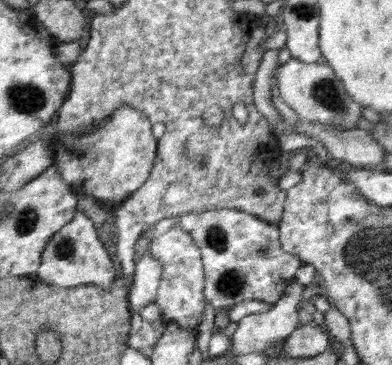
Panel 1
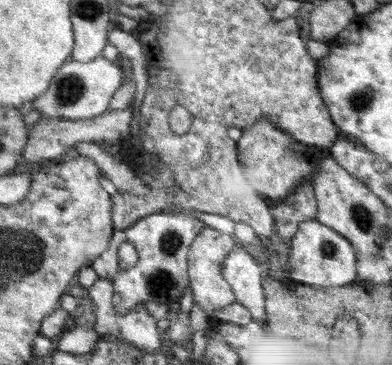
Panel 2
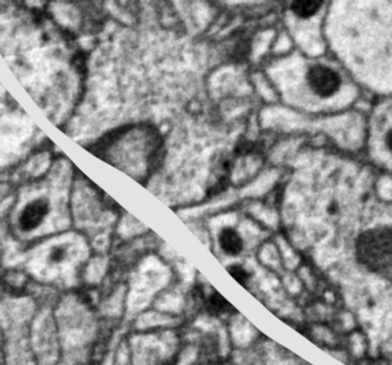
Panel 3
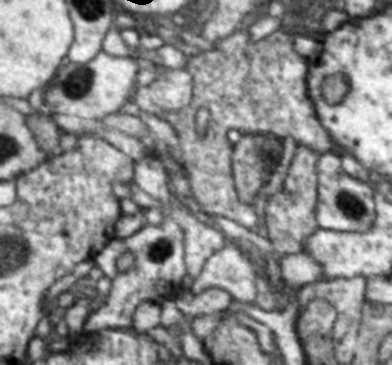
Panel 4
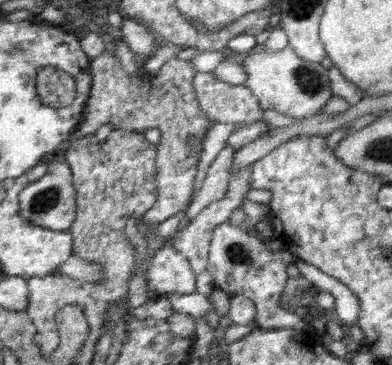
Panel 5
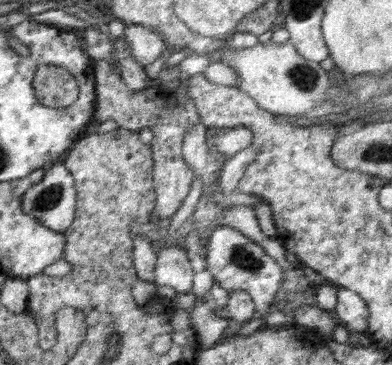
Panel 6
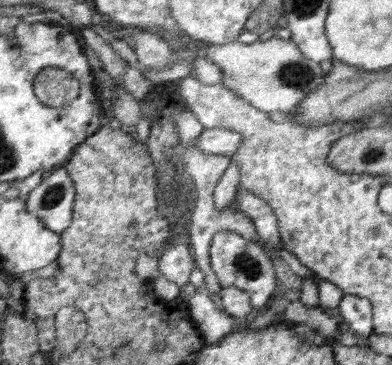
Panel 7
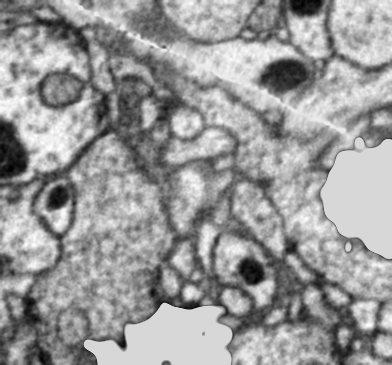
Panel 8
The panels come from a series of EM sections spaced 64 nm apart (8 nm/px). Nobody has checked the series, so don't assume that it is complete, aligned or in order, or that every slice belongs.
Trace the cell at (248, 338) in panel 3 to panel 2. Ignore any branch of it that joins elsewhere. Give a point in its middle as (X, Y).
(138, 327)

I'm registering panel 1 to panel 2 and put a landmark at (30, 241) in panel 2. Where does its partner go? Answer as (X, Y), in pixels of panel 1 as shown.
(361, 241)

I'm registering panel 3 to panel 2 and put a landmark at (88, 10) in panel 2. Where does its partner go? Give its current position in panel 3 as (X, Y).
(307, 6)

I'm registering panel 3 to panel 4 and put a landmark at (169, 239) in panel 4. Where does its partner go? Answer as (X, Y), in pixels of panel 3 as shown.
(227, 233)

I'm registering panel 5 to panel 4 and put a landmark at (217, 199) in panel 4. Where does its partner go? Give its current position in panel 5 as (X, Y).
(174, 199)

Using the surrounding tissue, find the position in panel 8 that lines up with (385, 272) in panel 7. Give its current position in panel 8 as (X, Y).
(388, 273)

